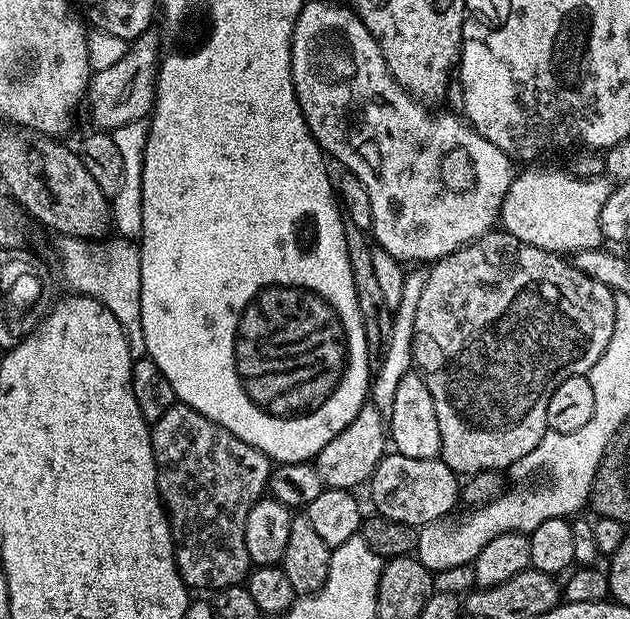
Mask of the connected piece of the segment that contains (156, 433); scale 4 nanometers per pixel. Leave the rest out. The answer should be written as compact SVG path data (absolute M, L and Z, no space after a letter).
M175 402L160 421L152 424L150 444L158 462L158 495L170 521L178 572L187 588L195 592L217 593L226 587L245 584L252 564L248 545L244 545L244 529L252 505L256 505L267 490L272 461L260 453L260 449L240 441L240 437L228 433L228 429L216 425L216 421L208 421L204 413L196 413L196 409L180 402Z

